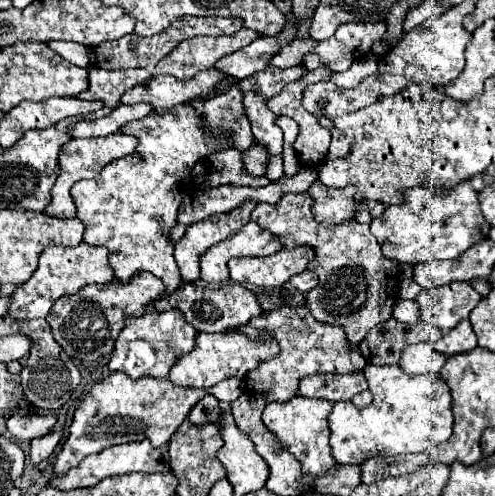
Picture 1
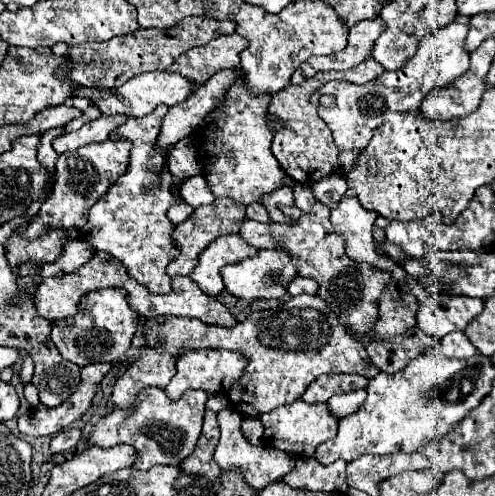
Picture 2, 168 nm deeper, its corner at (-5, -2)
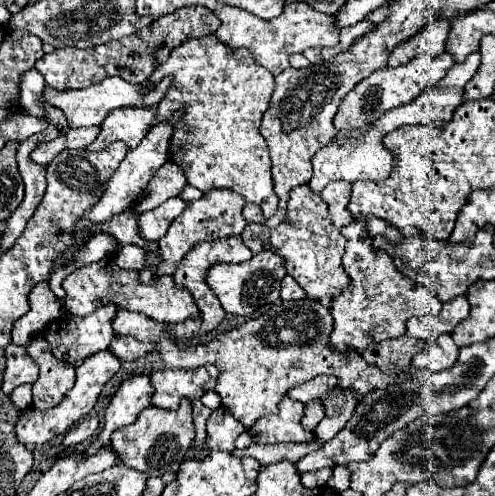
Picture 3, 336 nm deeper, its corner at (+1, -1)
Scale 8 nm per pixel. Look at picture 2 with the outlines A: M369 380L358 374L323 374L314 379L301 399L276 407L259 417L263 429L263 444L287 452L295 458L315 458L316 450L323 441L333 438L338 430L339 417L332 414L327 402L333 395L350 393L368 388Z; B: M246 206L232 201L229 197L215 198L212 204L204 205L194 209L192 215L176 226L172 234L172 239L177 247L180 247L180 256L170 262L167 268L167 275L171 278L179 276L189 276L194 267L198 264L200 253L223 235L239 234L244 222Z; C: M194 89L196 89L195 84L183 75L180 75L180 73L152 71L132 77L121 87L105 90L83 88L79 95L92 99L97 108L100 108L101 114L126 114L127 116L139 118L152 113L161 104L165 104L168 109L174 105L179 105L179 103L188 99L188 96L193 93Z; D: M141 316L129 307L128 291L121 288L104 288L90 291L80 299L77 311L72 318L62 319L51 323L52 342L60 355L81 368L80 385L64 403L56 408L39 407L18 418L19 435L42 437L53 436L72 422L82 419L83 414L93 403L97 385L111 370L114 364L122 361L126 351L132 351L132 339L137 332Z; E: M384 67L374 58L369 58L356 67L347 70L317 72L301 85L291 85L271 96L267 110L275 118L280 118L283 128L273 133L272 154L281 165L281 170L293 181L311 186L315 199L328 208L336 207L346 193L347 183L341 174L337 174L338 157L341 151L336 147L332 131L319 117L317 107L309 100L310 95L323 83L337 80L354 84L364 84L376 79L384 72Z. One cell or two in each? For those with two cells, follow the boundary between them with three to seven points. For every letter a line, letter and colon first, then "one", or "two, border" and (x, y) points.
A: two, border (301, 397), (309, 403), (326, 404)
B: one
C: one
D: two, border (113, 365), (110, 362), (94, 362), (81, 368)
E: two, border (335, 173), (333, 172), (320, 178), (311, 186)

